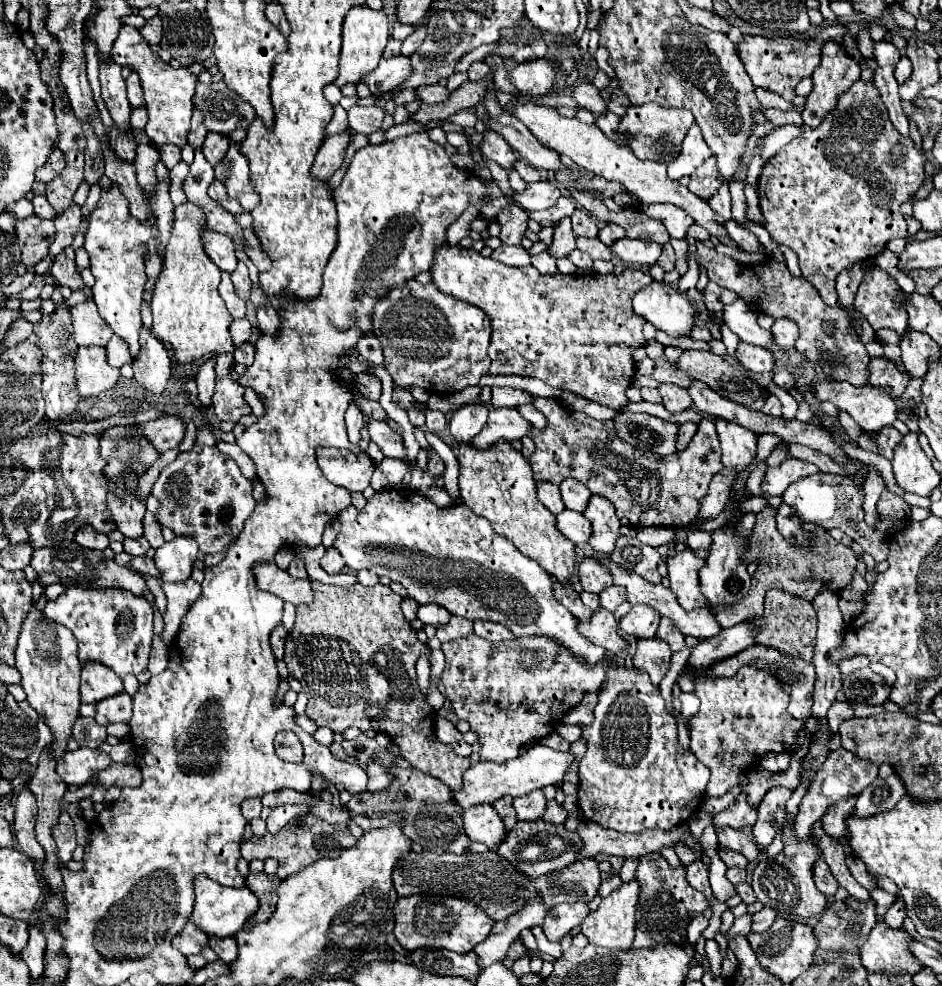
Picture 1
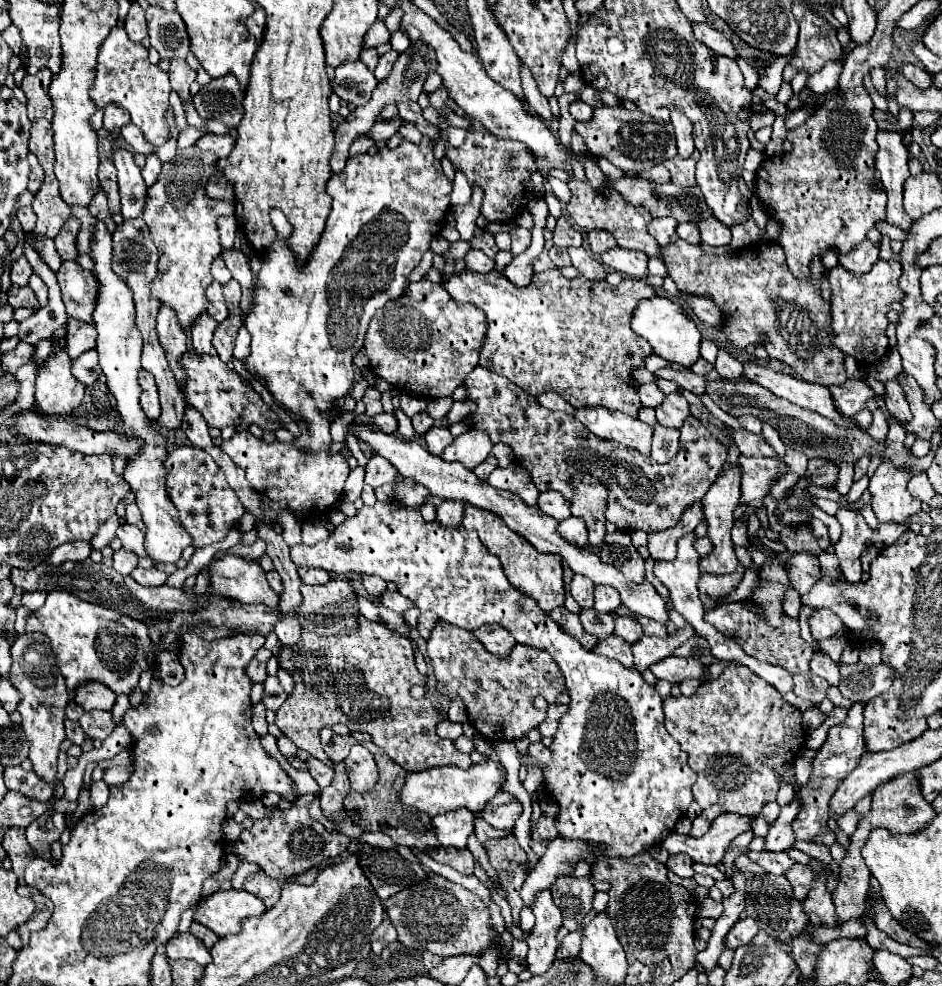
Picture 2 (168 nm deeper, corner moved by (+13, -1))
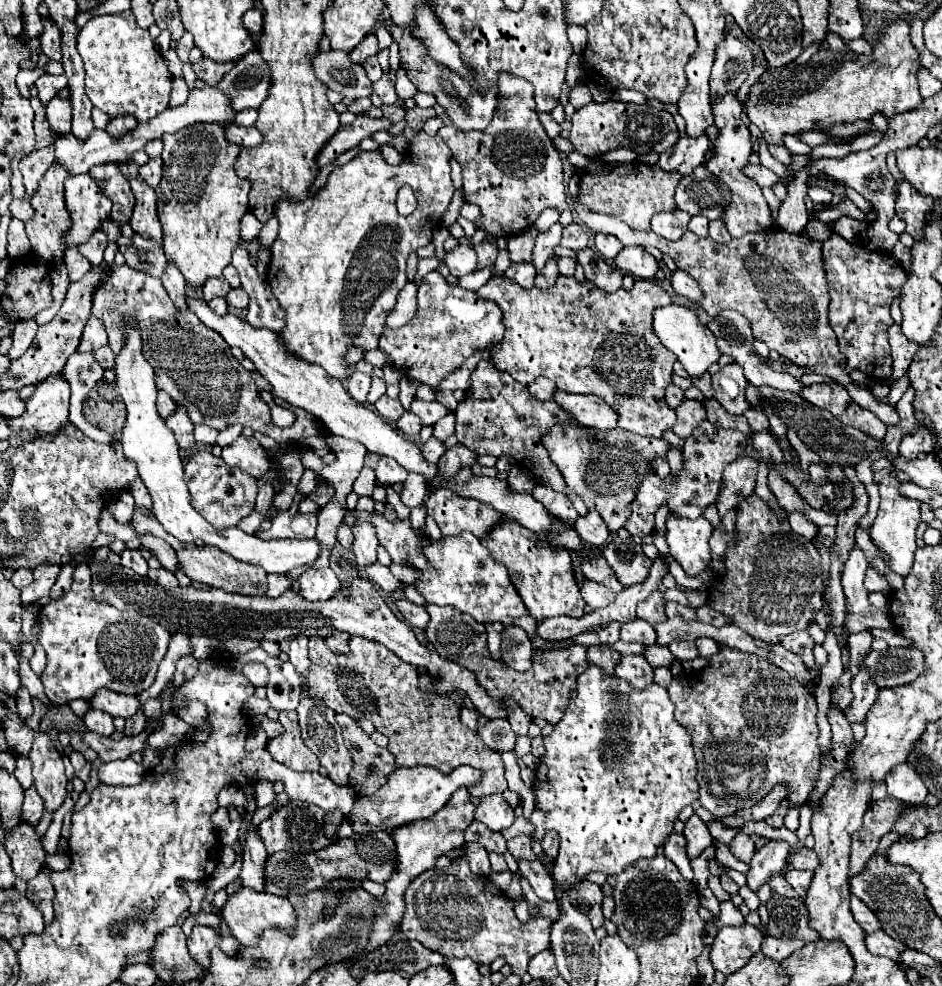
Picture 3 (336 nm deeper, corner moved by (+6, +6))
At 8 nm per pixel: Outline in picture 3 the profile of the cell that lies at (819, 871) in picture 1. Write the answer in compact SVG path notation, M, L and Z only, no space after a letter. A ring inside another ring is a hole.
M790 870L790 872L786 874L788 884L796 890L796 894L798 894L800 898L806 896L806 890L808 890L808 886L810 886L810 882L812 882L812 874L814 874L814 872L810 872L810 870Z

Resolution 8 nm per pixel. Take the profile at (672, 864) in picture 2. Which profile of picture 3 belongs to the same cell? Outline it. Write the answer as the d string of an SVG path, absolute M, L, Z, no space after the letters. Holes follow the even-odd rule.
M670 834L670 838L666 840L666 846L664 846L664 854L678 866L678 870L682 872L682 876L686 880L692 880L694 878L694 872L690 868L690 858L688 858L688 852L686 852L686 838L682 838L682 834Z

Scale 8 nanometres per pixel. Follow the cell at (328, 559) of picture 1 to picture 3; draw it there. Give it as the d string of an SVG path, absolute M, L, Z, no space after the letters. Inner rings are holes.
M310 568L298 578L298 582L302 594L308 600L328 600L340 586L340 580L332 568L322 568L322 570Z

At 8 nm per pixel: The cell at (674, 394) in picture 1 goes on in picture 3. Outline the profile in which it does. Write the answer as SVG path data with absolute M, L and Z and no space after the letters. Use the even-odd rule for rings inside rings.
M684 398L682 404L676 408L676 424L674 424L674 434L680 438L688 438L694 430L694 426L698 426L698 422L702 422L706 418L706 410L702 408L702 402L698 400L688 400Z

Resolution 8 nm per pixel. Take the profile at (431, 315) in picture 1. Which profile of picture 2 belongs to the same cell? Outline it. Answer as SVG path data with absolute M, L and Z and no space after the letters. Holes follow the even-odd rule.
M421 279L419 283L411 283L407 295L389 301L379 313L375 313L365 337L363 353L369 357L373 373L391 383L391 387L439 399L449 397L463 383L467 373L471 373L471 369L477 365L485 335L487 319L481 309L471 303L457 305L441 285L431 283L429 279Z

